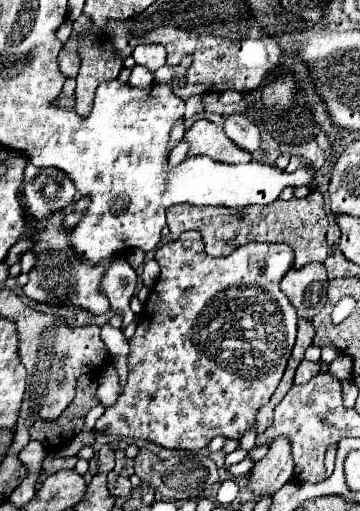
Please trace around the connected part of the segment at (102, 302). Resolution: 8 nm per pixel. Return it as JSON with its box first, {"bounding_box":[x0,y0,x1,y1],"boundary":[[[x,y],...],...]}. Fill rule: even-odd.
{"bounding_box":[23,212,115,314],"boundary":[[[55,212],[45,220],[37,220],[37,244],[35,244],[37,262],[29,272],[29,282],[25,284],[23,292],[27,298],[33,298],[37,302],[53,306],[63,306],[63,304],[81,306],[93,314],[103,314],[109,310],[109,302],[105,294],[99,292],[99,280],[107,270],[107,266],[115,260],[115,256],[105,260],[101,266],[89,266],[87,262],[79,260],[69,246],[71,230],[65,230],[61,226],[63,218],[65,218],[63,212]]]}

